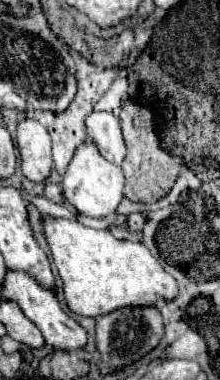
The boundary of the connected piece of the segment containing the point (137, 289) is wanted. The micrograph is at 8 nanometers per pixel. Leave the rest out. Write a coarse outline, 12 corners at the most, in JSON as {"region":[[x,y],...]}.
{"region":[[66,218],[44,238],[68,308],[102,316],[178,294],[144,244]]}

